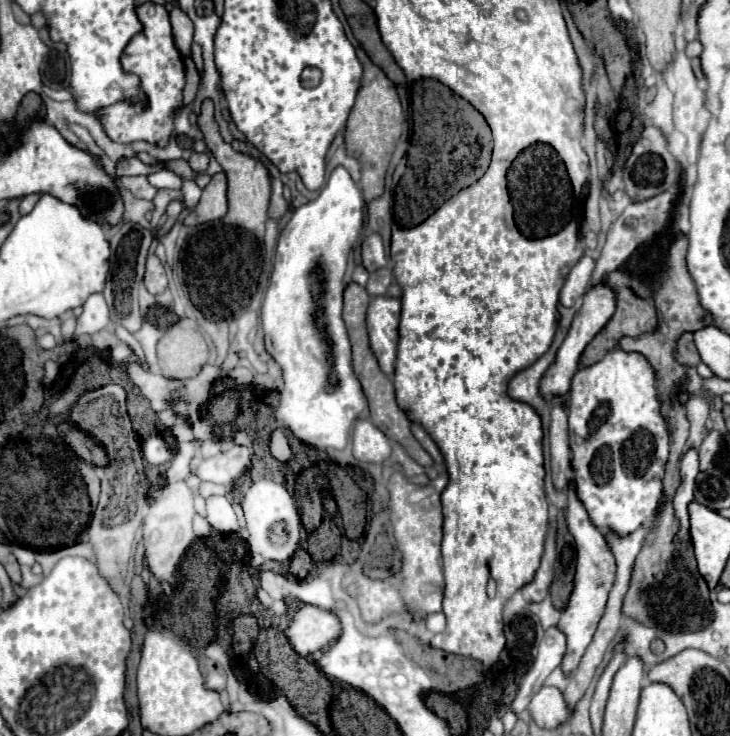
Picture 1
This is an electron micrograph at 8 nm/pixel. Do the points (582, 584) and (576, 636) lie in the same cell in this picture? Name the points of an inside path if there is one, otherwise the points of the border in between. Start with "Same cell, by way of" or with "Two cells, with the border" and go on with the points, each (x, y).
Same cell, by way of (583, 610)

